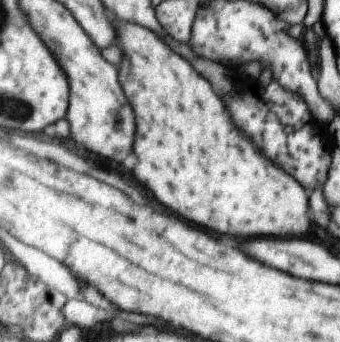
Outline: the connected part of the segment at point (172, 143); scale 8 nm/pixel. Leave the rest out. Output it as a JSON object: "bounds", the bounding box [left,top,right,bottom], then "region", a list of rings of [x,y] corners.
{"bounds":[122,26,310,239],"region":[[[144,26],[122,27],[122,47],[122,81],[126,81],[126,93],[130,93],[130,101],[134,101],[134,109],[138,109],[138,125],[142,125],[142,137],[138,137],[138,149],[134,149],[138,155],[138,165],[134,167],[136,179],[148,187],[164,207],[220,235],[236,239],[276,235],[286,239],[304,235],[310,229],[308,195],[304,187],[282,169],[270,165],[270,161],[242,137],[230,121],[224,103],[196,68]]]}

